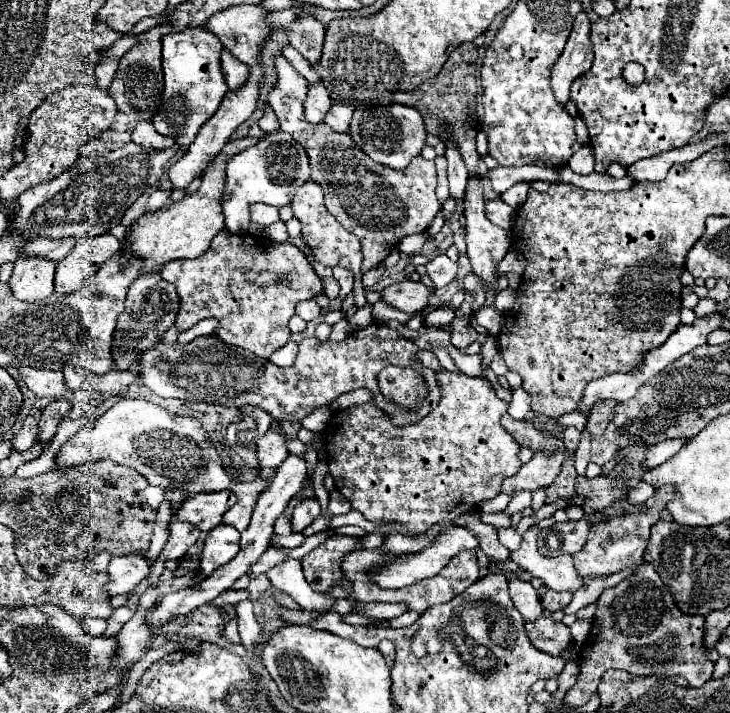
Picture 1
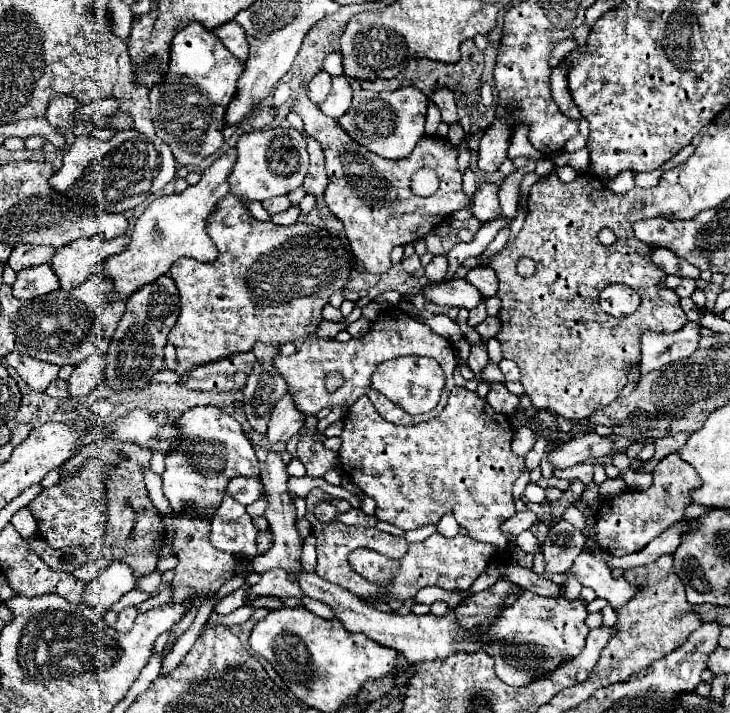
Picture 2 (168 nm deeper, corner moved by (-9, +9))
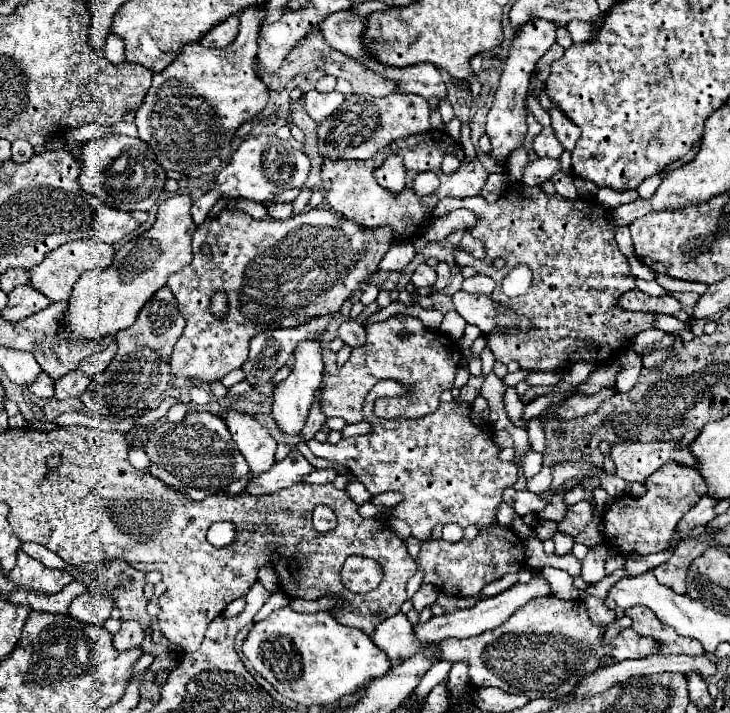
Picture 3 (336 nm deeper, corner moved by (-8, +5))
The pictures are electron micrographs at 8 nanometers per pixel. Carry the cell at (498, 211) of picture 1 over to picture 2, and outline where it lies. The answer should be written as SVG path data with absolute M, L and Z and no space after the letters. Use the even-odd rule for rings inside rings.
M483 182L475 194L473 194L473 204L471 204L471 216L477 218L479 222L493 220L501 212L499 204L499 186L493 182Z

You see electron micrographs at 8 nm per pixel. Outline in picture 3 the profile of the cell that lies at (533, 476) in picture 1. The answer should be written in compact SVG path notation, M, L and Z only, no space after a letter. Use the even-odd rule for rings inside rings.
M676 440L670 442L616 442L612 444L608 458L616 464L616 474L630 482L644 482L668 460L676 460L684 466L696 466L688 448L674 450Z

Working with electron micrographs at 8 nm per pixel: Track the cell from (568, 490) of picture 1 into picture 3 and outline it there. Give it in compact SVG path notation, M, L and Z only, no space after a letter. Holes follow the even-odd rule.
M582 500L570 506L570 514L566 514L562 522L558 522L558 532L568 534L568 536L578 536L588 526L590 520L592 520L592 506L590 502Z

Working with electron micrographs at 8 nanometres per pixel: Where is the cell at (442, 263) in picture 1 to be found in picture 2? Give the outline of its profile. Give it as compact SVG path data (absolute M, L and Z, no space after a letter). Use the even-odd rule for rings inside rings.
M435 256L429 266L425 266L425 278L431 282L441 282L447 272L447 258L445 256Z

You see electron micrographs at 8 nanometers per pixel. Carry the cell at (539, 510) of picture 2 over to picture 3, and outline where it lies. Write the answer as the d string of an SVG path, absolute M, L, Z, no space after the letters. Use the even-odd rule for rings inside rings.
M504 502L496 508L496 518L498 518L498 524L500 524L500 526L508 526L508 528L510 528L516 516L518 516L518 514L516 514L516 510L514 510L512 506L504 504Z

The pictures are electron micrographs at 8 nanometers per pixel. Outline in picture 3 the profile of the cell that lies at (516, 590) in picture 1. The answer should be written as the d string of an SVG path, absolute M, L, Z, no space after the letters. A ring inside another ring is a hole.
M372 390L364 404L364 420L372 424L372 432L364 436L342 438L338 444L320 444L310 440L308 448L314 456L342 464L360 480L366 490L376 496L382 492L400 492L402 502L392 508L392 518L404 520L412 536L431 540L436 524L454 522L460 528L476 526L480 532L494 528L496 508L502 492L516 484L516 464L498 458L500 446L494 442L494 430L488 424L474 424L470 404L452 400L420 420L384 420L375 416L373 406L378 394Z

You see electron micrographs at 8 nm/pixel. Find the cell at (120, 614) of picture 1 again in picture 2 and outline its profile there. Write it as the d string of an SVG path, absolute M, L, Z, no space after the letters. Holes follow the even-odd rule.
M131 606L131 608L125 608L123 612L119 612L119 620L117 624L113 626L117 632L129 632L133 628L133 622L135 622L135 616L137 616L137 610Z

